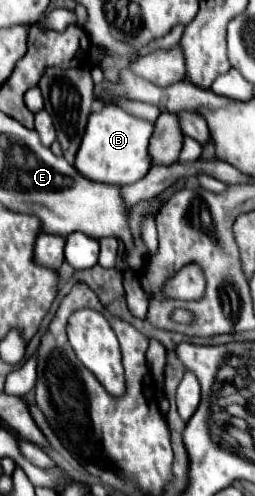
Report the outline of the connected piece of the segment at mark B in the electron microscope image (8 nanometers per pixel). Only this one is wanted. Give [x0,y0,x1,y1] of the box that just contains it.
[75,104,153,186]

